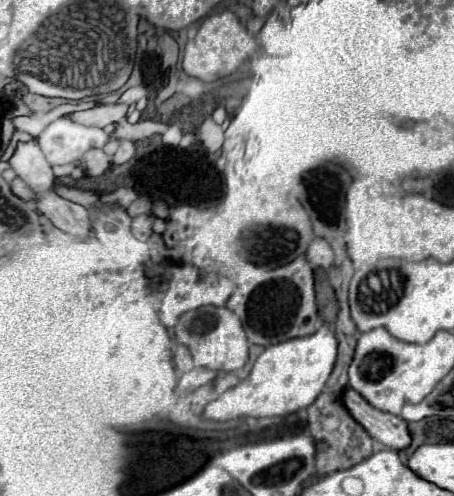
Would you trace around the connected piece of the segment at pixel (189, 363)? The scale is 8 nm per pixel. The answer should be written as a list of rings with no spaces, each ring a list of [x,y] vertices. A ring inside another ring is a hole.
[[[177,345],[173,361],[175,361],[179,371],[191,371],[193,369],[193,359],[191,359],[191,353],[189,353],[189,349],[185,345]]]

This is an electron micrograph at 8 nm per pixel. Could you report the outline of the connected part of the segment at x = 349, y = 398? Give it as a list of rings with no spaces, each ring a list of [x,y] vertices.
[[[347,387],[341,393],[339,401],[343,403],[343,407],[347,407],[351,417],[381,445],[397,451],[405,449],[411,443],[407,423],[401,417],[371,407],[355,389]]]

